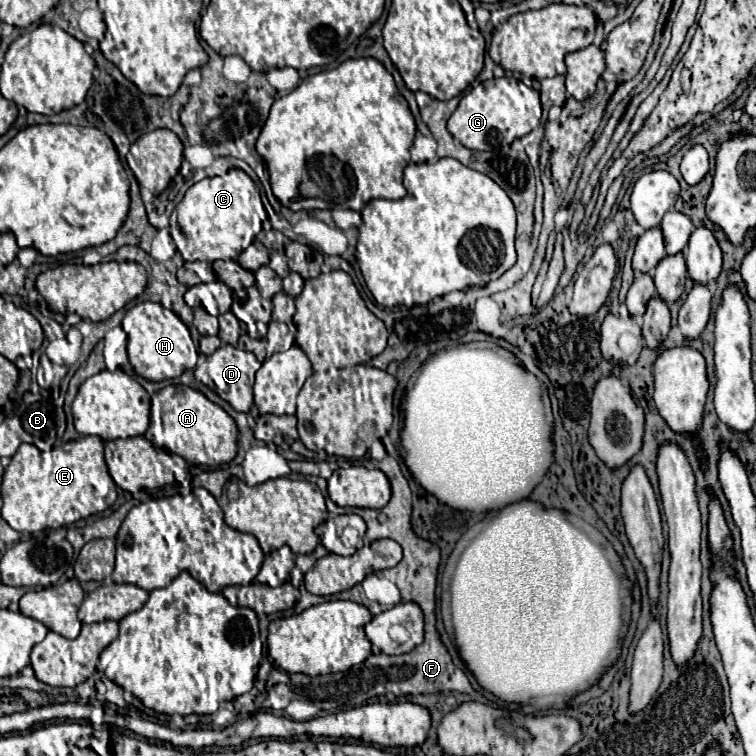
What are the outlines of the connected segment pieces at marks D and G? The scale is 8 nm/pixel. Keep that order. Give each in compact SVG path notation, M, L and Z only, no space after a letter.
M220 345L212 355L206 357L202 365L194 369L194 375L198 381L202 381L208 389L218 393L224 401L228 401L236 411L250 411L252 409L252 383L254 383L254 373L260 369L260 363L256 361L254 353L242 351L232 345Z
M504 76L494 79L490 85L474 85L470 93L460 99L456 111L448 119L448 131L468 149L494 151L500 149L502 143L510 145L514 139L530 133L540 125L541 116L542 104L538 91L513 77Z

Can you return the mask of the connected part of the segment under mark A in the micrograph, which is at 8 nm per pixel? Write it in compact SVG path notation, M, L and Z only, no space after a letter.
M166 385L151 399L150 426L146 439L160 449L180 455L192 465L219 467L236 457L238 429L234 419L200 391L186 385Z

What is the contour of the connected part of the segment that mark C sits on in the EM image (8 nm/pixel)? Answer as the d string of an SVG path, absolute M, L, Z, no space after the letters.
M231 169L224 177L210 177L194 183L175 207L168 227L184 261L238 259L260 231L272 230L268 213L254 181L241 169Z

